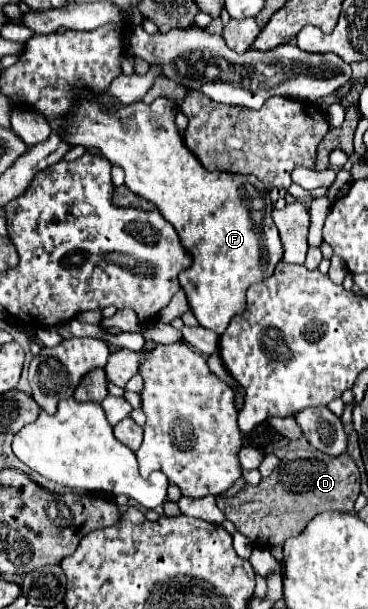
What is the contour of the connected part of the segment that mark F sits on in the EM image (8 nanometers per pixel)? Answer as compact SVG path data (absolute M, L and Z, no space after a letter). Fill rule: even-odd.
M105 93L99 95L81 95L73 111L63 117L63 137L73 145L97 147L103 157L107 157L113 165L121 165L125 171L125 185L139 197L157 205L163 217L175 225L175 231L181 239L181 245L187 253L191 253L191 267L181 271L179 283L189 299L189 307L195 313L201 327L215 331L217 335L225 333L229 321L235 315L245 311L245 293L253 283L263 281L273 273L277 263L281 261L281 237L271 219L271 199L265 185L251 175L225 173L225 171L205 171L197 157L185 147L181 133L175 127L177 105L167 97L155 99L151 105L143 101L133 105L117 105ZM243 197L263 197L263 225L261 229L253 221L251 203Z

